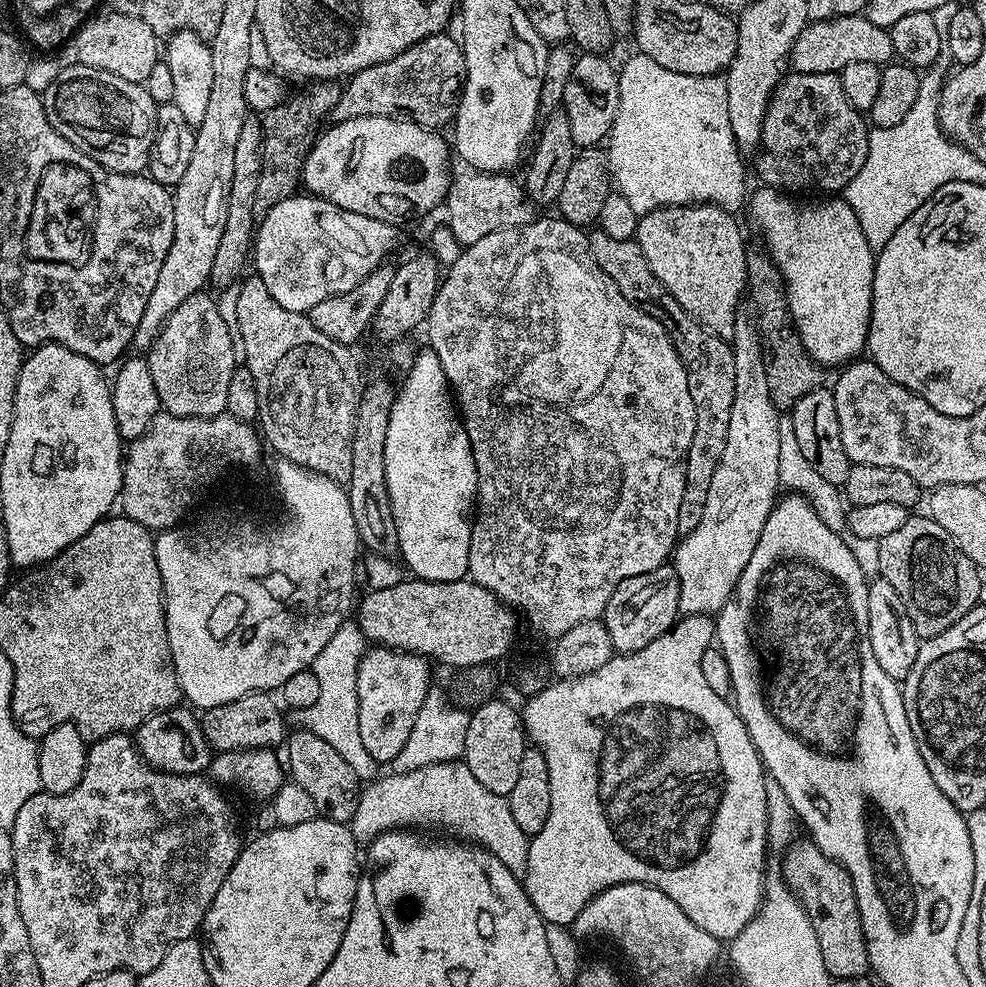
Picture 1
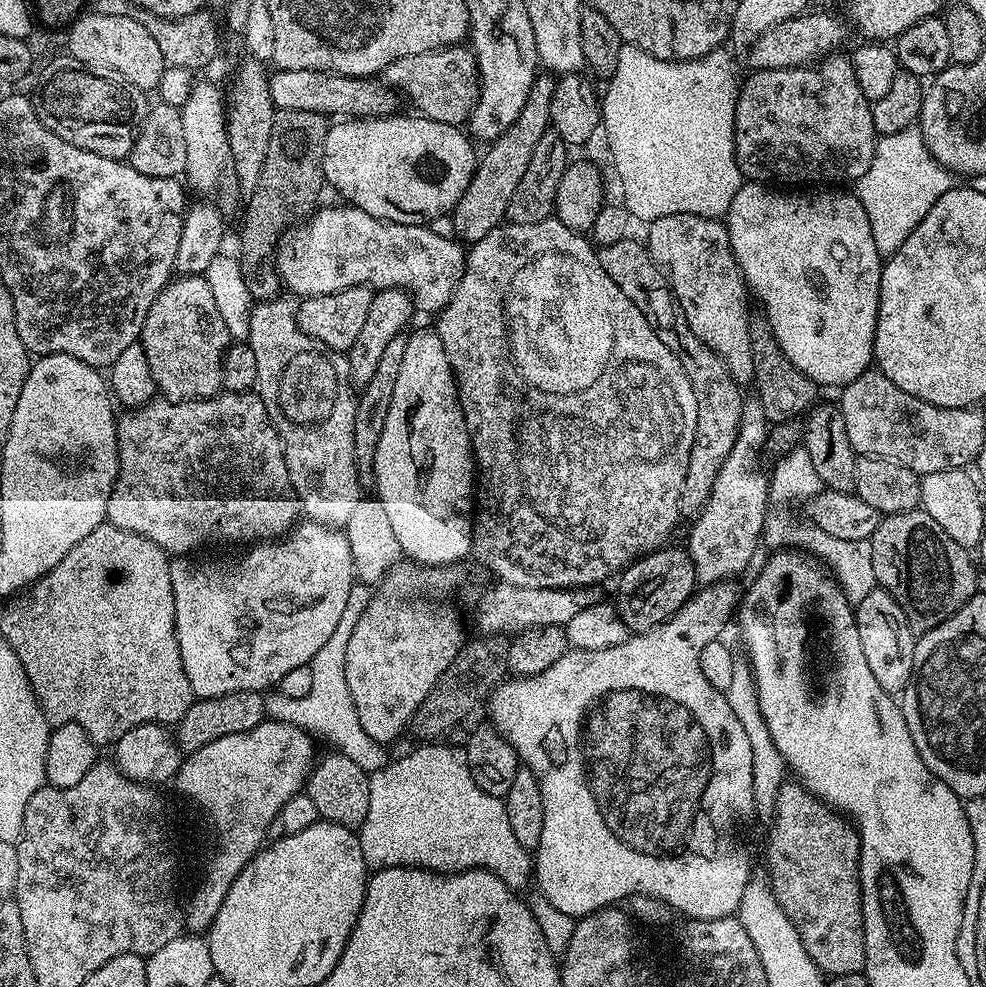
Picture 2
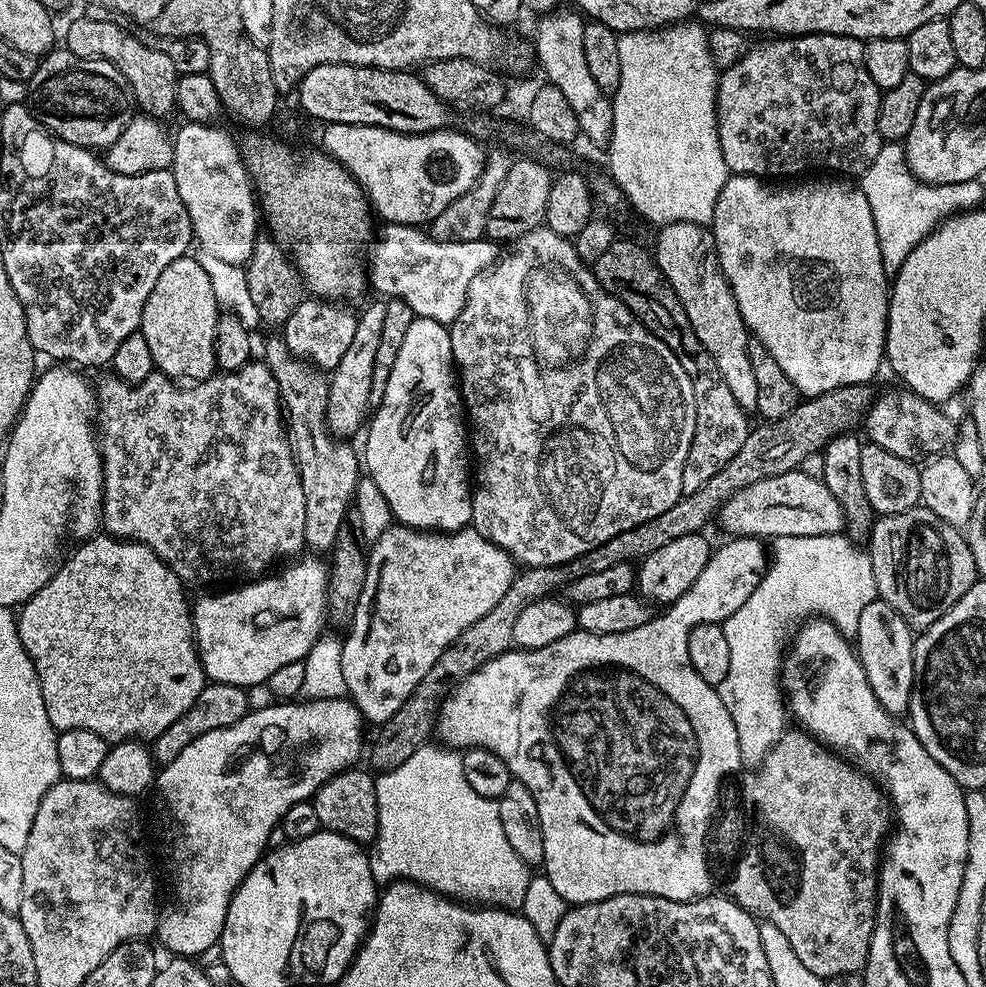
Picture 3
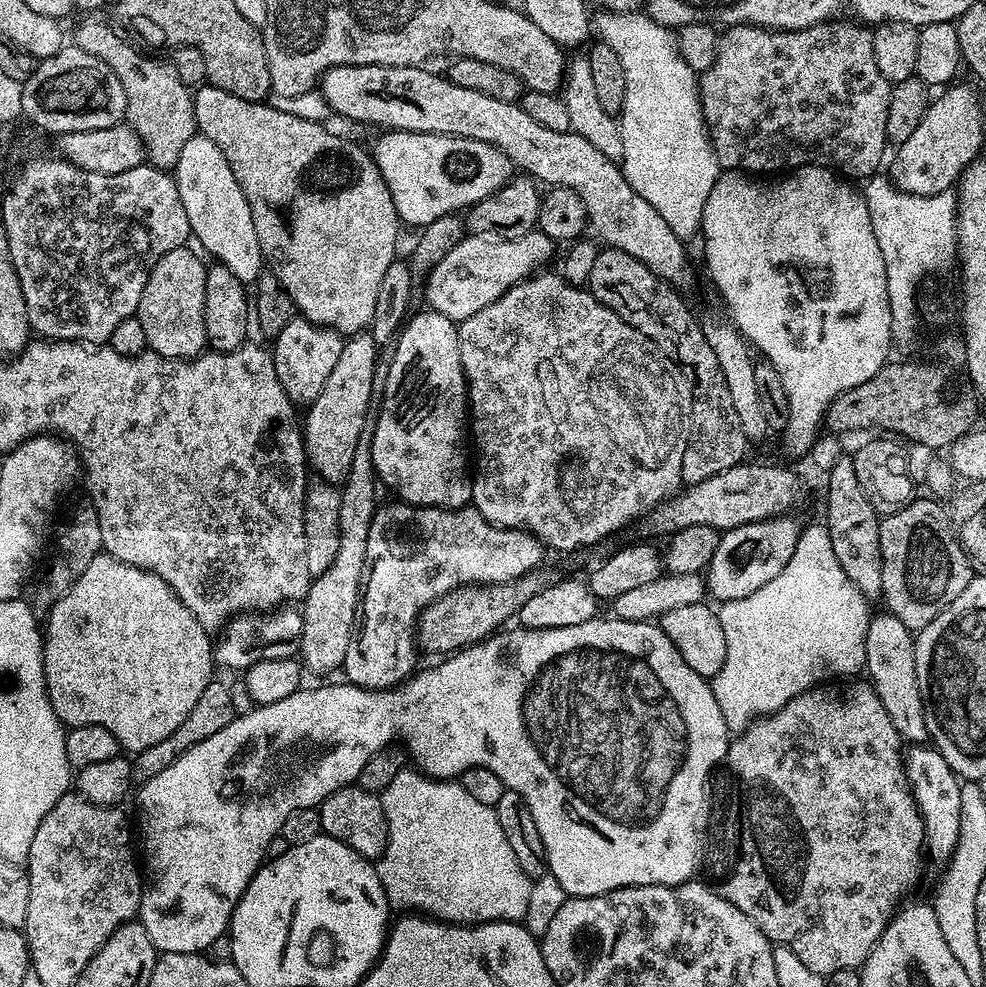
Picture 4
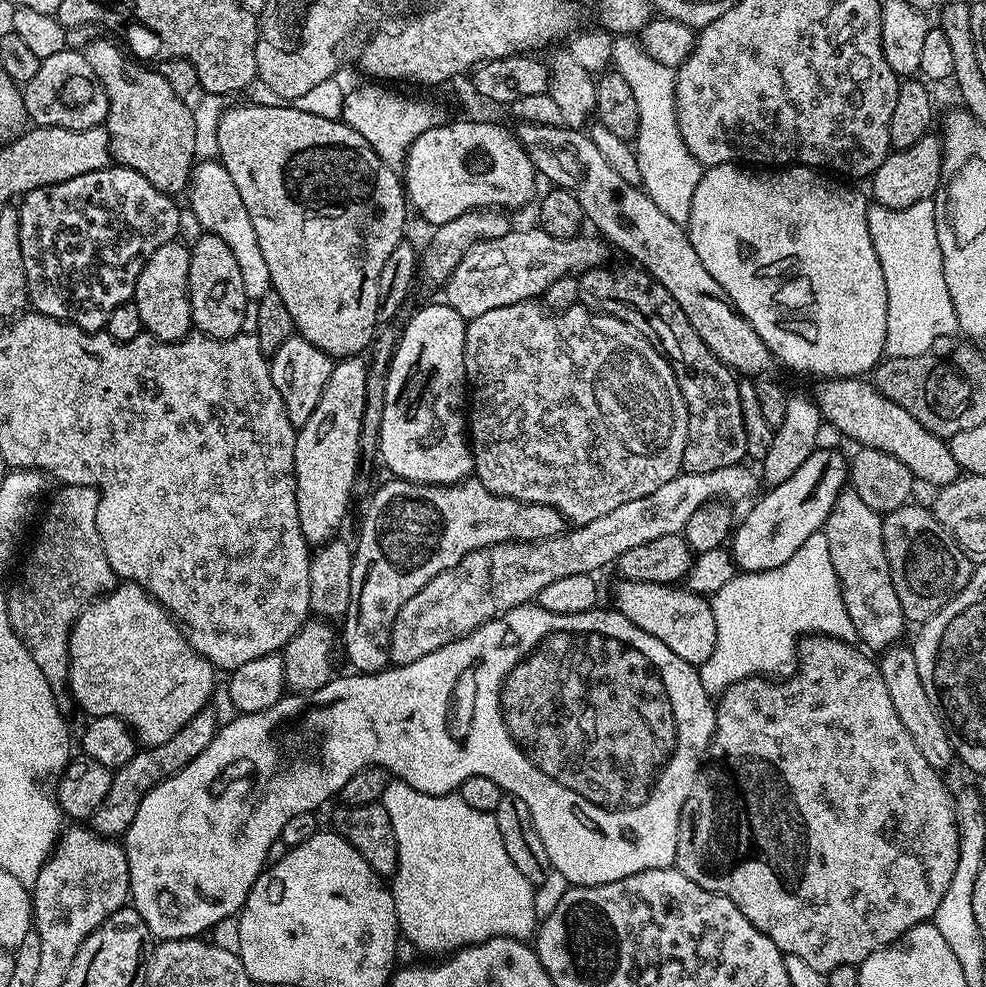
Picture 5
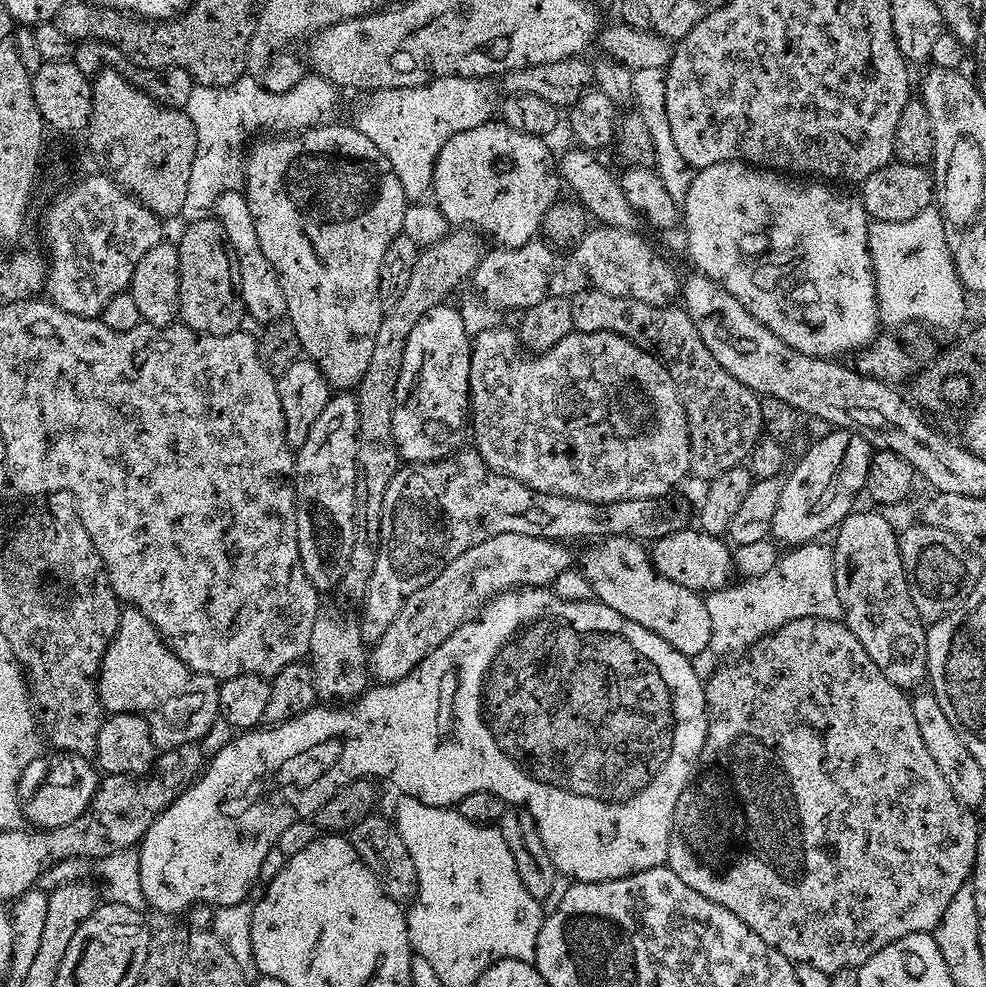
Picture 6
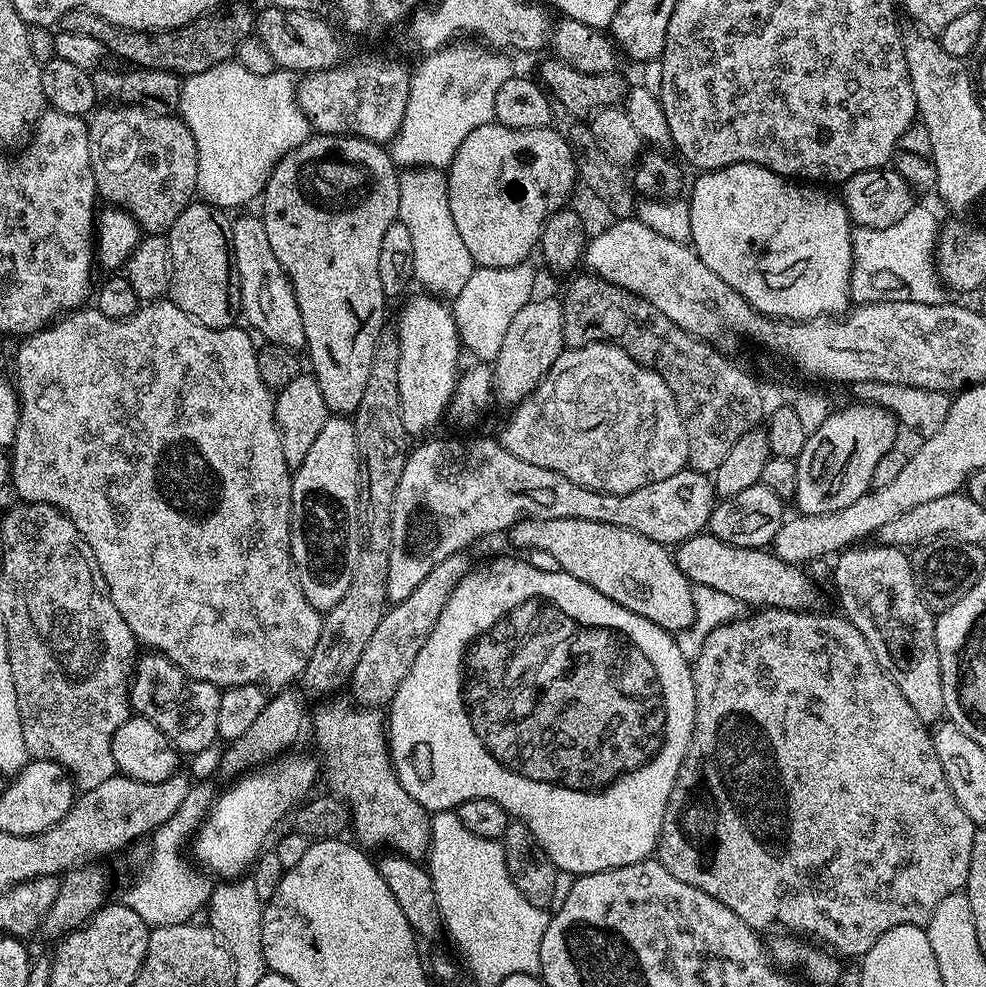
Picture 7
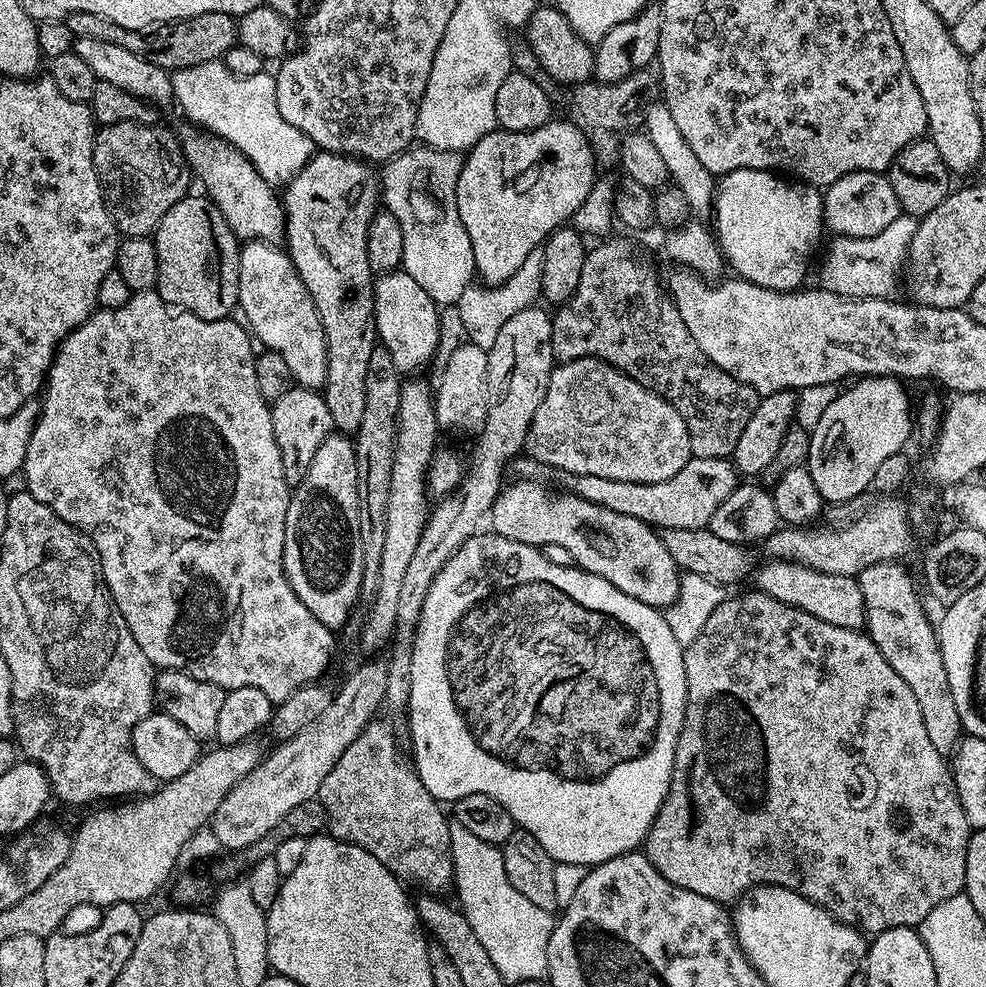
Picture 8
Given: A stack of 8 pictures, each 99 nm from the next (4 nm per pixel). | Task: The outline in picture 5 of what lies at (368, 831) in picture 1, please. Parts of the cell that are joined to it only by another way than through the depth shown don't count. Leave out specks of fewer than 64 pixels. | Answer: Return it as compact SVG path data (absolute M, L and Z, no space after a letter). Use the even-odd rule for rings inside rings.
M395 778L389 779L382 803L386 814L390 814L390 826L394 826L394 842L398 842L398 866L391 877L390 887L394 898L396 926L403 939L405 936L414 947L421 948L424 952L451 954L457 948L466 948L469 944L481 944L483 940L489 940L495 936L509 936L515 940L527 941L535 933L538 927L534 908L536 889L528 881L526 874L521 874L518 866L514 866L514 862L510 862L510 854L506 854L506 846L502 846L502 834L498 834L498 822L493 813L474 810L474 806L466 806L466 802L462 802L462 798L458 794L447 796L422 794L418 790L414 790L414 786Z

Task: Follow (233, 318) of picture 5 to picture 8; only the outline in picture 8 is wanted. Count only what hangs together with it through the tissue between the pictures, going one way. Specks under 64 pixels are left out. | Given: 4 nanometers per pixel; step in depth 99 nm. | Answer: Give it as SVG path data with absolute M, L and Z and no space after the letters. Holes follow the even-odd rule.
M207 195L184 196L158 222L154 243L158 254L155 291L167 304L203 320L227 320L240 298L241 241L230 230L222 210Z

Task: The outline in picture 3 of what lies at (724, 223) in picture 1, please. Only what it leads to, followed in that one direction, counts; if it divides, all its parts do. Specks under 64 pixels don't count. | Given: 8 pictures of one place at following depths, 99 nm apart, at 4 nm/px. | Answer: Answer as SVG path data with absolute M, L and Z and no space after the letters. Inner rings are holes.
M674 222L663 225L657 232L660 233L656 236L656 248L654 247L656 265L670 282L674 294L678 294L678 302L682 302L682 310L686 310L686 318L690 318L690 326L694 326L698 342L702 342L702 346L706 346L706 354L714 358L714 366L718 366L718 371L722 373L726 386L734 393L734 398L738 398L738 406L742 406L749 414L755 413L758 406L758 385L754 378L754 370L750 366L750 333L738 310L734 290L730 290L730 282L724 276L711 227L694 222Z

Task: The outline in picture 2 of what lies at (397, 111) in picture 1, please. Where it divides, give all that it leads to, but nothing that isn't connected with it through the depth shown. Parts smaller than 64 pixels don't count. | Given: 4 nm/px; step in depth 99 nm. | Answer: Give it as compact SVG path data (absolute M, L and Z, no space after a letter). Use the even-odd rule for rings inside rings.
M468 46L435 48L426 50L426 54L406 54L406 58L398 58L398 62L390 62L390 66L384 68L382 80L403 99L405 96L419 115L434 122L463 125L480 99L480 71L476 55Z

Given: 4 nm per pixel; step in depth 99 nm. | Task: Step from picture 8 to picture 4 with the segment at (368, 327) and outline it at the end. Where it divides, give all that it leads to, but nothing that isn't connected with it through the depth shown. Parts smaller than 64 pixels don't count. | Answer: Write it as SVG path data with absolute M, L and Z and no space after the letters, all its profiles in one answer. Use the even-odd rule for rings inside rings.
M207 82L195 89L192 105L196 115L197 129L203 136L210 138L210 142L214 142L218 150L222 150L222 154L226 154L226 162L230 162L230 170L234 170L234 178L238 178L238 186L242 186L242 194L246 194L246 202L250 202L250 214L254 214L254 230L258 234L258 242L264 255L267 271L276 276L278 282L282 282L286 294L290 294L292 305L296 307L297 313L305 320L332 328L345 338L353 336L356 332L365 331L374 318L374 302L378 302L378 286L382 282L382 274L386 274L386 266L390 266L392 261L397 259L396 239L400 236L400 228L402 229L400 215L394 210L394 200L390 198L390 190L375 160L372 159L369 149L359 148L354 141L324 128L328 126L321 121L307 116L298 116L294 112L283 112L272 107L268 102L238 98Z

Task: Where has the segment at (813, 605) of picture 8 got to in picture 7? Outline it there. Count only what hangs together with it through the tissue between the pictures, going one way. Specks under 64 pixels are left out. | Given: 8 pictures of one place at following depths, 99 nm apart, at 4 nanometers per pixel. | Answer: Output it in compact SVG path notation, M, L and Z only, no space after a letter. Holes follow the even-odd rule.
M701 534L675 545L674 555L678 570L682 570L682 574L686 574L693 585L710 586L710 590L730 594L730 598L734 598L742 606L756 604L752 606L760 610L808 610L816 600L816 592L803 567L782 562L771 551L762 548L730 546L730 542L722 542L716 536Z

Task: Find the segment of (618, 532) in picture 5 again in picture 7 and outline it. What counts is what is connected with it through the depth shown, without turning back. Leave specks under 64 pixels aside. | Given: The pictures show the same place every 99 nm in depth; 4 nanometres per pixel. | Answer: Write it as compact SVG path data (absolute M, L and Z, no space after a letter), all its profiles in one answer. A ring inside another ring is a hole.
M455 552L446 562L438 562L430 574L402 602L392 604L378 622L378 630L370 642L366 642L366 650L362 650L362 658L358 658L358 666L354 666L350 679L351 695L355 703L367 706L373 710L392 703L392 695L402 686L402 678L410 674L410 666L414 666L414 658L418 658L418 650L430 638L438 618L448 601L448 595L455 590L458 582L470 570L467 555L464 552Z

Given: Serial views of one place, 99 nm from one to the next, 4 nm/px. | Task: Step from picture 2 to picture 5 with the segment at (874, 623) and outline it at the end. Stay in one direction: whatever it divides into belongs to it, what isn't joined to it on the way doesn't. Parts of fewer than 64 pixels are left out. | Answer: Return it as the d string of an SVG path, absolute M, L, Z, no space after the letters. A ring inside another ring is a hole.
M897 642L892 647L883 649L878 656L878 667L882 682L894 701L898 719L902 721L902 726L906 726L910 738L914 738L918 754L922 754L922 758L926 758L930 767L937 770L945 770L944 768L954 764L956 752L952 749L952 743L940 715L936 712L936 707L930 702L926 686L922 686L922 678L918 678L918 662L914 662L911 647L907 643L904 645L904 642Z

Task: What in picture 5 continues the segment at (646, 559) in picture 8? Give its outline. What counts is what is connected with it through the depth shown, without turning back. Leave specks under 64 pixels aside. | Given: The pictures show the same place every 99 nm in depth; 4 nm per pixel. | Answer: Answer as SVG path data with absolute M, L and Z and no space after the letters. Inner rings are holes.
M621 579L616 588L615 611L620 612L638 630L646 630L646 634L654 634L658 642L670 646L678 658L694 665L702 665L706 658L714 652L716 645L716 627L712 605L703 596L688 591L684 586L671 584L655 584L654 582L634 582Z

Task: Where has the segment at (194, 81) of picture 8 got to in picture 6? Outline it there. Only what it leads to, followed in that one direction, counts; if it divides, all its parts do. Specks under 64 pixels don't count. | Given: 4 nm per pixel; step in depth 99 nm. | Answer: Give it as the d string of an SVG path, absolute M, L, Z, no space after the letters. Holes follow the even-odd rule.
M247 74L230 86L193 87L186 111L196 131L196 157L180 216L188 222L203 220L215 209L216 200L223 192L243 189L248 136L295 134L306 128L333 123L337 119L336 95L336 85L315 74L305 74L298 86L288 92L266 90Z

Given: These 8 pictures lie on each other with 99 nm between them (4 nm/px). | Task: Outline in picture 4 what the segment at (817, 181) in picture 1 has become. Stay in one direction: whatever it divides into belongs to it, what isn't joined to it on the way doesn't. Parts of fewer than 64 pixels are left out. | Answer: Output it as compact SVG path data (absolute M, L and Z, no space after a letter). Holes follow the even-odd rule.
M837 18L826 24L814 24L797 32L778 32L771 28L756 28L753 24L734 24L728 32L719 37L720 45L716 51L716 60L705 72L699 73L700 105L704 115L704 124L708 128L708 138L716 157L724 170L743 170L748 174L780 174L785 170L805 168L808 164L830 168L844 178L861 176L867 178L877 171L884 148L888 144L886 134L886 110L890 110L892 85L878 70L874 62L873 29L852 18Z

